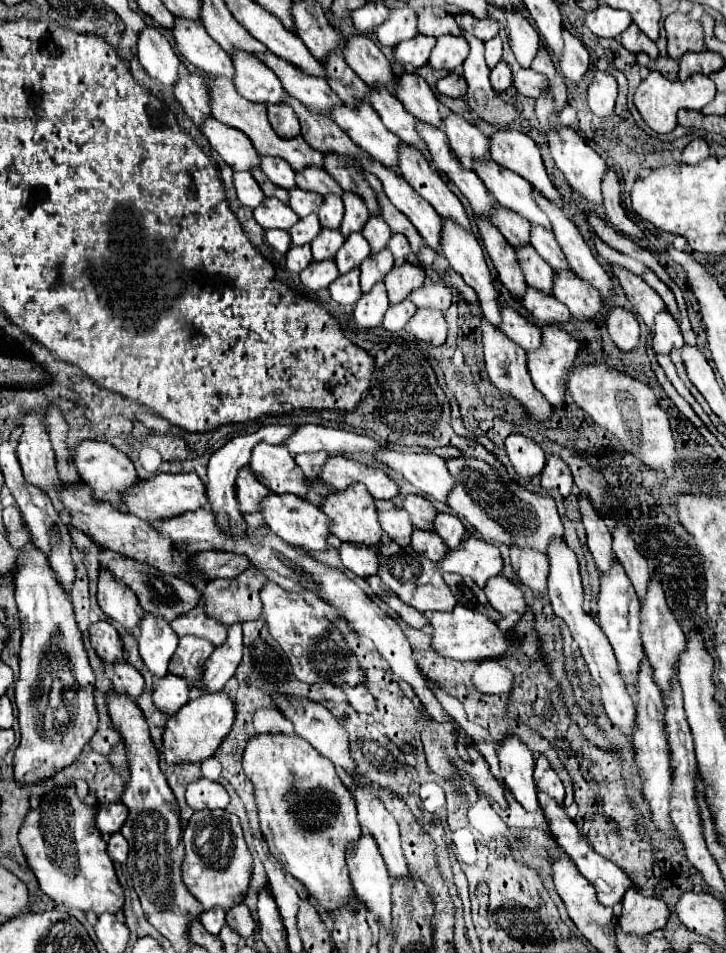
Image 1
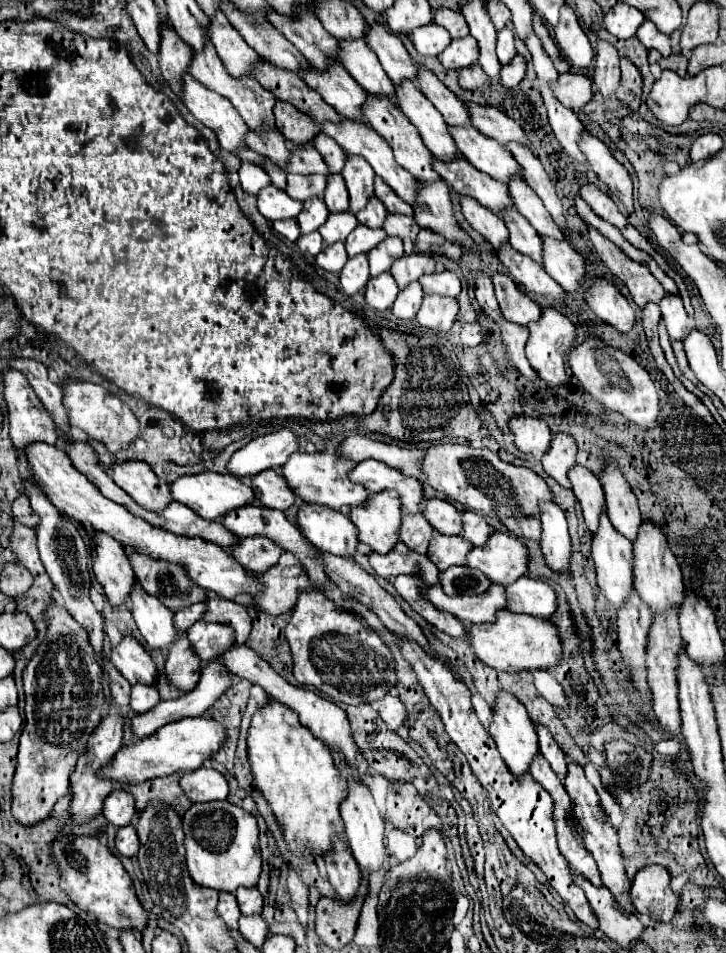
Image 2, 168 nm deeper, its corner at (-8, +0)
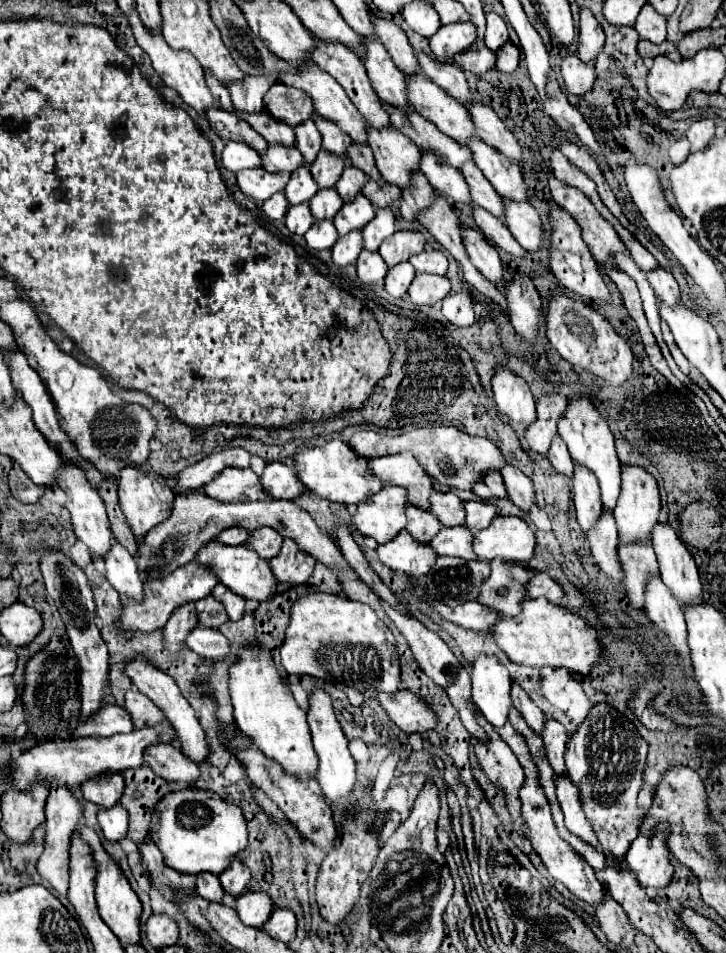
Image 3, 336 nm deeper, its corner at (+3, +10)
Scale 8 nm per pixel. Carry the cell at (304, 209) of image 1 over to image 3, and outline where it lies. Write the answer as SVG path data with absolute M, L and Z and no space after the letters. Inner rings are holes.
M268 145L268 149L262 153L262 167L266 171L294 171L296 167L304 165L304 159L296 147L284 147L284 145Z

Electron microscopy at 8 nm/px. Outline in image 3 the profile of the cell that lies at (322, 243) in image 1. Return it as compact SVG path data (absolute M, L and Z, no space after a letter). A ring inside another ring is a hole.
M318 189L316 197L312 197L310 201L310 209L316 219L334 219L342 205L344 201L340 201L336 189Z

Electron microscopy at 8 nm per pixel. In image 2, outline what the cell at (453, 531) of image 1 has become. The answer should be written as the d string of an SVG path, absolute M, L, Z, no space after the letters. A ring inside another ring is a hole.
M465 511L461 515L461 523L463 523L461 537L471 541L473 547L481 547L487 541L489 533L493 531L491 525L487 525L487 519L481 517L479 513L473 513L473 511Z

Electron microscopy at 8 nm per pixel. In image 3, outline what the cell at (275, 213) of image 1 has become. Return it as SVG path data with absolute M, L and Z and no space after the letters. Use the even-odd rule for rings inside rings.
M256 167L256 169L242 169L240 173L236 173L236 179L244 195L266 201L276 191L284 191L290 173L268 173L266 169Z

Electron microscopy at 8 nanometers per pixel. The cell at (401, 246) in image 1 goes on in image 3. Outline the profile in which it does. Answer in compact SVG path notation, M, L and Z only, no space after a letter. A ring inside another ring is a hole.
M380 179L380 181L366 181L362 193L372 201L374 207L382 209L382 207L390 207L396 209L398 201L400 201L400 189L396 189L396 185L388 185L388 181Z

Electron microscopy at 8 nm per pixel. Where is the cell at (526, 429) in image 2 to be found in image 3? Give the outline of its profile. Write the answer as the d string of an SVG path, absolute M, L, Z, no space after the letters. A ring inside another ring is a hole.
M496 365L492 377L492 391L498 409L510 421L522 425L530 425L532 421L536 421L536 405L528 383L506 365Z

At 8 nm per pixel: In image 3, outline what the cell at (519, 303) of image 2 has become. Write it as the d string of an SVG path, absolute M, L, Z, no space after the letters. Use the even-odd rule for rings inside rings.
M464 223L464 247L468 249L468 257L472 265L494 285L502 287L502 263L498 257L498 251L488 245L484 233L478 229L472 229L470 225Z

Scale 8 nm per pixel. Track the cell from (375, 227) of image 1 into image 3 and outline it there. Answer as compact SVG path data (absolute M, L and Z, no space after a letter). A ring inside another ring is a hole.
M348 165L348 167L344 167L344 173L342 173L340 181L336 183L336 191L340 193L340 197L342 197L344 201L352 201L352 199L356 197L356 193L362 191L364 179L368 179L364 171Z

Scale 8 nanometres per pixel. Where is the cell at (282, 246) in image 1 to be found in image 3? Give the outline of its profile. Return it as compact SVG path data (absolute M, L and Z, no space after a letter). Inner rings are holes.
M274 193L272 199L264 201L264 213L266 213L270 219L280 221L280 219L284 219L286 211L288 211L288 201L286 201L284 193Z

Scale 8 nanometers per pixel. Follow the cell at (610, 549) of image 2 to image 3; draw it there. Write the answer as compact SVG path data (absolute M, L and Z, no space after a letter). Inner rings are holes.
M576 463L576 473L572 477L572 499L582 531L592 529L602 511L600 487L596 483L596 477L592 477L592 473L588 473L588 469L584 469L580 463Z

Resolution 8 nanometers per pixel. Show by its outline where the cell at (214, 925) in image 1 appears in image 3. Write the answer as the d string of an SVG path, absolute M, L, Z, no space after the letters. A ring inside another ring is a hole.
M198 873L196 875L196 893L206 901L220 903L224 899L224 889L214 873Z

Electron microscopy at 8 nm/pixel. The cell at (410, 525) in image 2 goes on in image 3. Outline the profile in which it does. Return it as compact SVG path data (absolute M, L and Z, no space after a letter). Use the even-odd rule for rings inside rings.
M414 505L406 507L406 517L408 517L406 531L412 533L412 537L416 537L416 541L422 541L422 543L430 543L432 537L436 537L436 533L442 527L440 521L432 517L432 513L424 509L416 509Z

